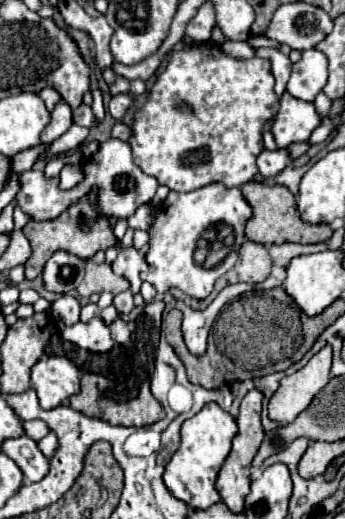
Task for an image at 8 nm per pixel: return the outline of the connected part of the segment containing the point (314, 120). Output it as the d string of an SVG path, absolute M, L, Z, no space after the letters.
M284 91L280 97L280 111L272 121L272 135L278 147L288 147L290 143L304 143L312 131L322 123L314 103L304 103Z

